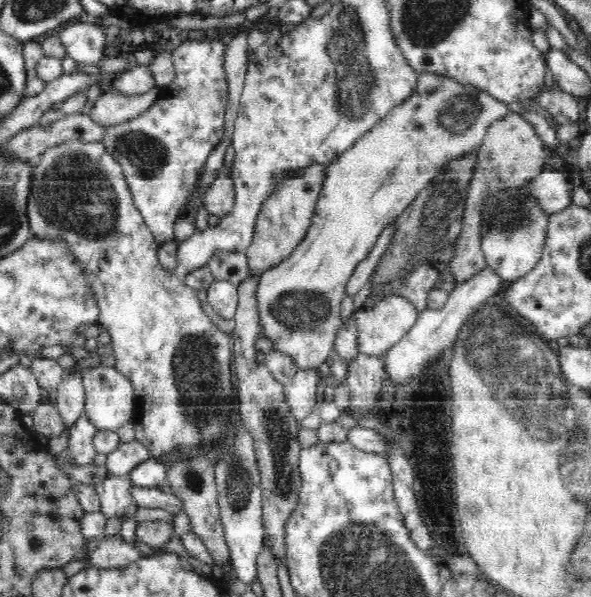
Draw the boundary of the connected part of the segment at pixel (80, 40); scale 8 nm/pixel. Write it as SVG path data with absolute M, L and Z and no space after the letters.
M78 22L59 33L67 55L80 65L98 64L104 57L104 27L98 24Z

